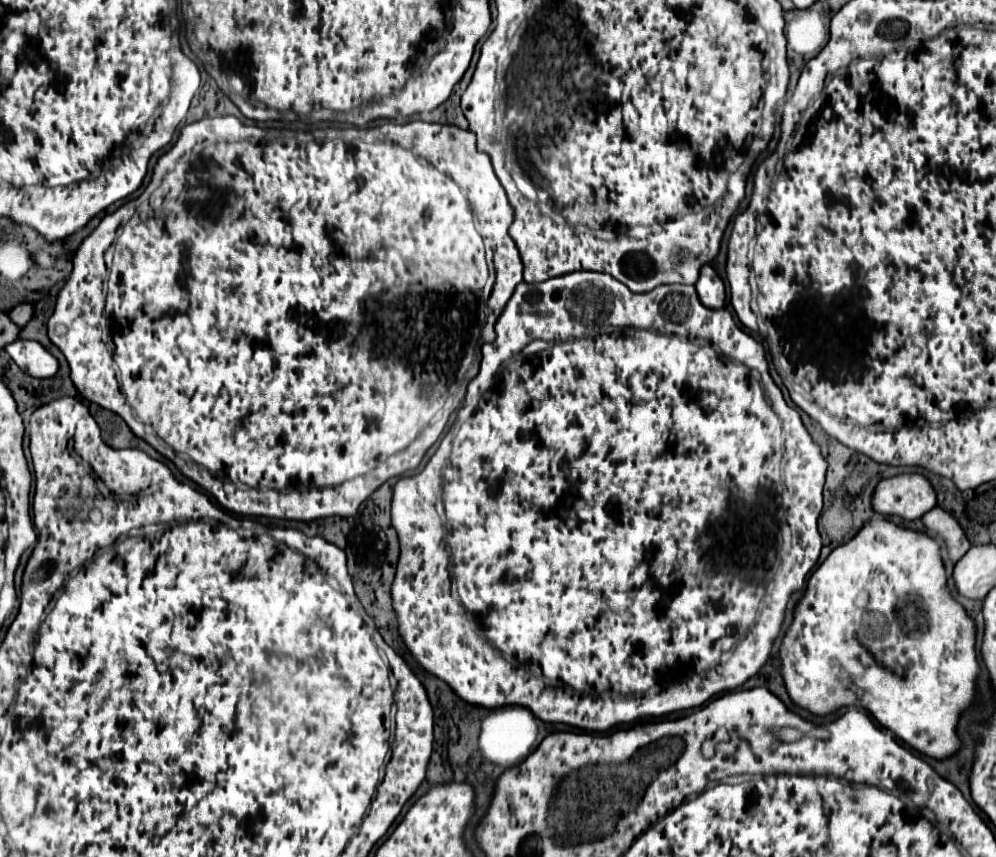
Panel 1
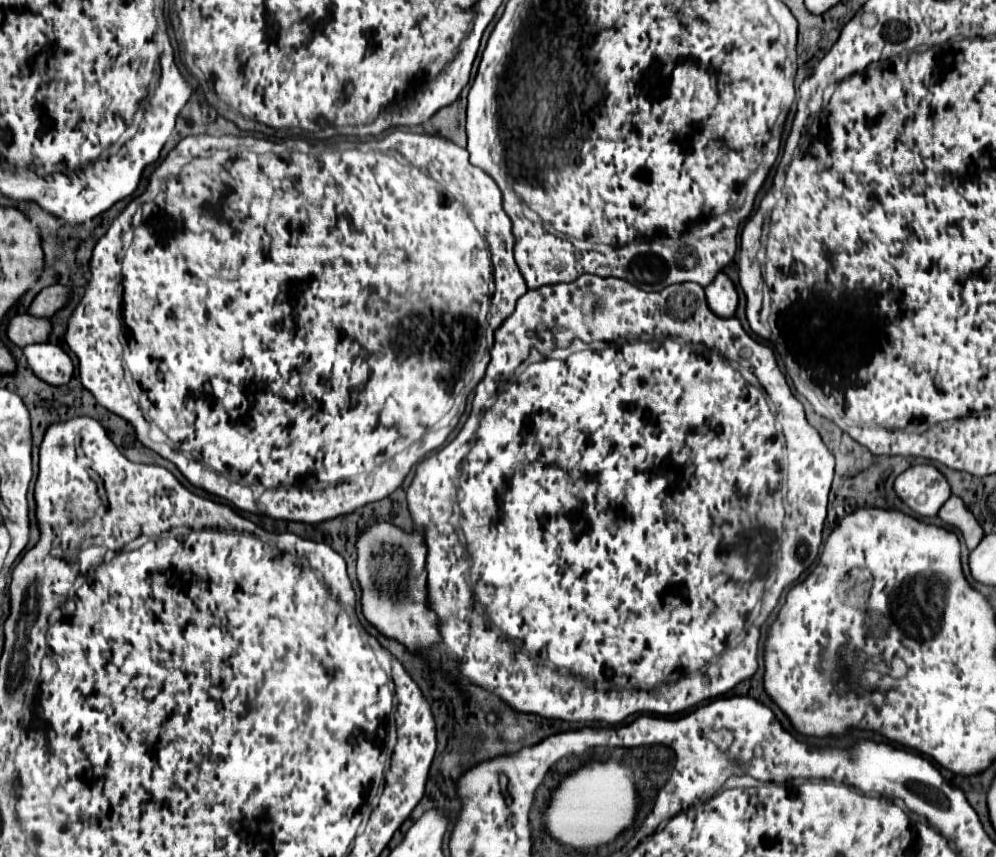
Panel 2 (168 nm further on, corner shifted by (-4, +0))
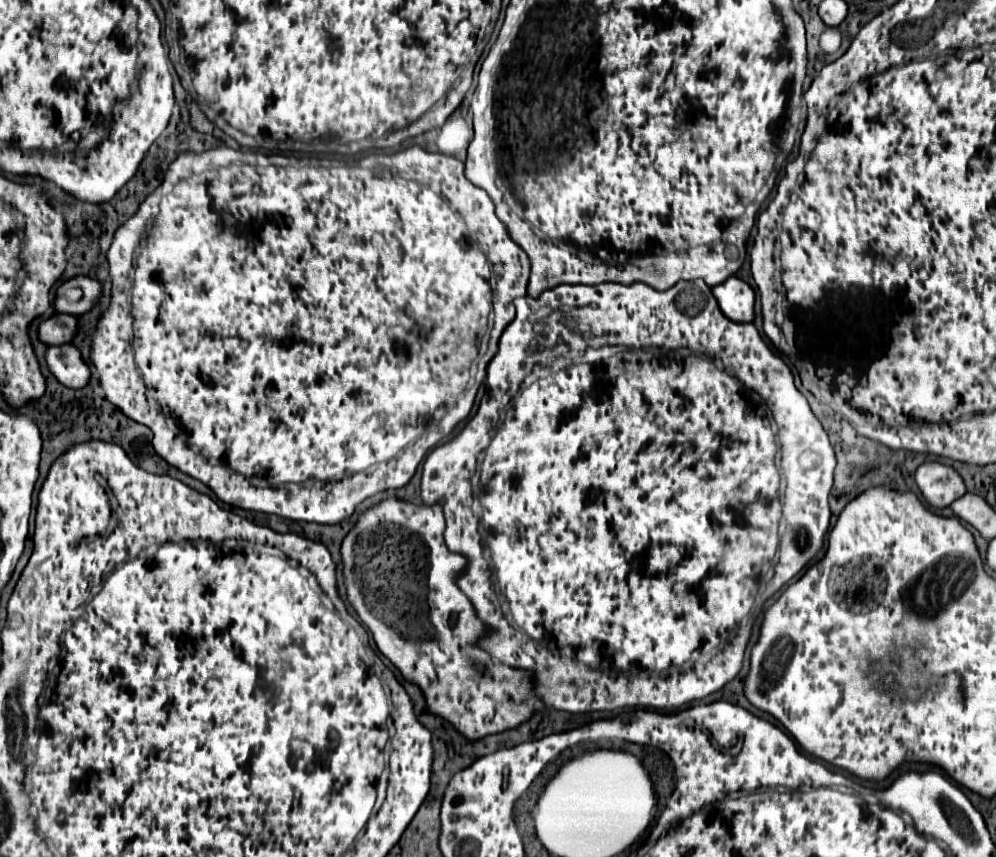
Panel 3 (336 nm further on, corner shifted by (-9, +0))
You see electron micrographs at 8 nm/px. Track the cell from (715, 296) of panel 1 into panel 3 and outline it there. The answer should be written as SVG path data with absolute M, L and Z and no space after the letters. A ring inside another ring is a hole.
M730 276L726 282L712 288L720 310L734 322L752 322L754 290L740 278Z

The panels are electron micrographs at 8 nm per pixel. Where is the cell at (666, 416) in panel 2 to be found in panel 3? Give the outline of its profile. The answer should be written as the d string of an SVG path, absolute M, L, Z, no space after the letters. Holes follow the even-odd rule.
M682 280L666 292L658 292L652 286L642 284L642 282L634 282L628 286L624 286L624 284L594 284L594 286L560 284L556 288L544 290L538 298L530 298L530 296L516 298L516 318L506 326L504 334L500 336L500 348L498 348L496 356L490 360L486 372L485 384L482 384L478 389L469 417L471 419L476 414L480 404L494 402L494 400L490 400L488 394L498 394L496 396L498 400L512 398L512 406L506 410L506 414L502 414L502 422L498 422L498 426L496 426L494 418L484 416L480 420L474 420L478 424L468 424L462 432L460 431L466 421L460 423L453 431L453 436L456 436L450 442L444 442L442 446L434 448L424 462L424 470L423 467L418 467L410 481L410 484L418 486L418 490L422 490L420 496L422 496L424 506L442 504L444 518L446 518L446 532L444 532L446 546L450 552L456 552L456 554L462 554L464 558L468 558L468 564L466 564L468 568L460 576L460 578L468 578L468 580L464 580L464 582L458 580L458 586L472 600L476 614L486 628L486 632L482 634L482 638L478 642L480 648L486 650L496 662L502 662L510 668L532 672L530 680L532 680L532 686L534 686L538 698L542 698L542 702L548 708L564 710L570 714L604 712L604 710L612 712L612 710L626 708L626 706L674 710L674 708L680 708L692 700L702 700L702 698L722 690L742 670L744 652L750 642L754 622L758 614L762 612L763 604L786 582L790 582L794 576L798 576L798 572L810 560L814 560L814 556L824 546L824 536L826 536L828 524L830 524L831 510L828 496L832 490L834 468L836 468L834 448L830 446L828 434L822 428L820 420L812 414L808 400L794 386L794 378L792 378L790 368L784 364L780 355L771 350L754 324L732 322L720 312L718 302L712 296L712 290L708 288L708 284L704 280L688 280L688 282ZM604 344L626 346L626 348L634 348L634 350L620 352L620 354L612 356L608 362L594 364L594 366L592 364L566 366L546 378L532 382L528 388L518 392L518 384L522 384L522 380L532 372L534 364L550 364L556 356L574 358L590 346L598 348ZM650 346L654 346L654 378L650 378L650 382L630 380L638 372L636 350L650 350ZM482 448L486 448L484 460L480 464L482 494L478 496L480 504L482 504L482 526L488 532L486 546L490 550L490 562L494 568L498 590L508 604L512 624L516 628L512 628L508 624L508 620L502 618L500 599L494 598L494 592L488 588L490 586L490 580L488 580L490 568L488 568L486 560L482 558L482 542L476 540L476 538L480 538L480 521L470 510L470 504L472 504L470 480L479 471L478 454ZM572 662L580 662L580 664L588 666L586 670L590 670L590 678L586 678L586 676L580 678L584 682L582 686L578 684L576 670L570 668Z

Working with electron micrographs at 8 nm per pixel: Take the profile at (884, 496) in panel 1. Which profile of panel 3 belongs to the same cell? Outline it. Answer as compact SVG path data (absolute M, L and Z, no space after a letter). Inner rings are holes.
M924 462L918 466L914 480L926 502L934 508L946 508L966 494L966 486L958 472L940 462Z

